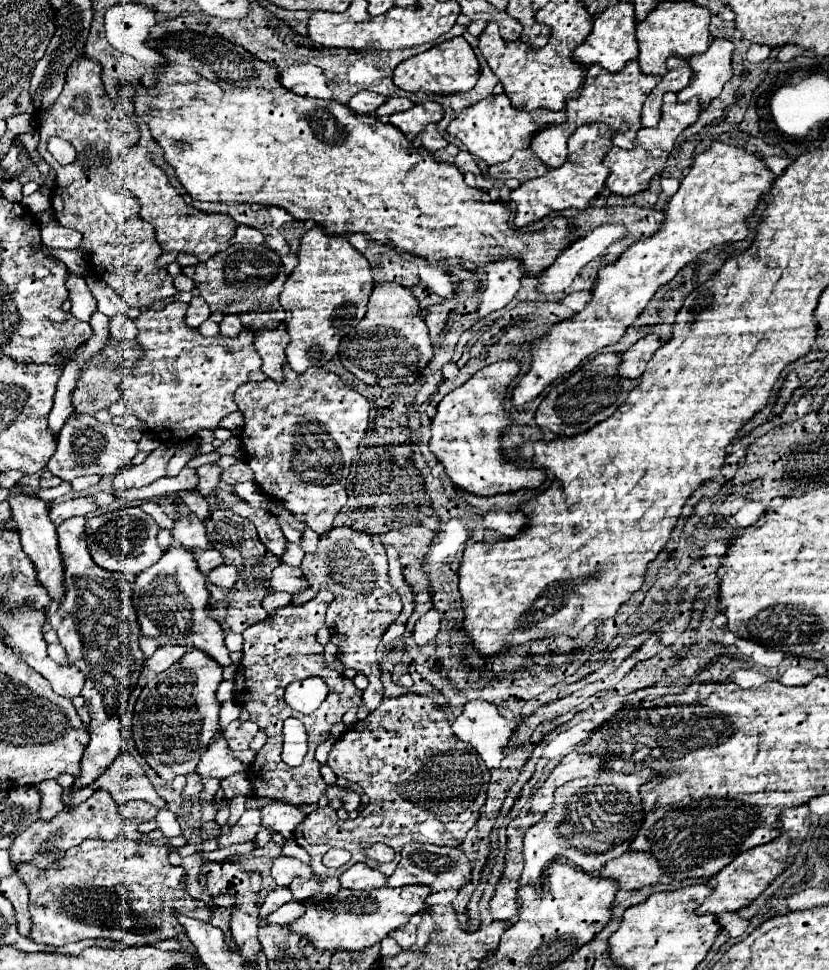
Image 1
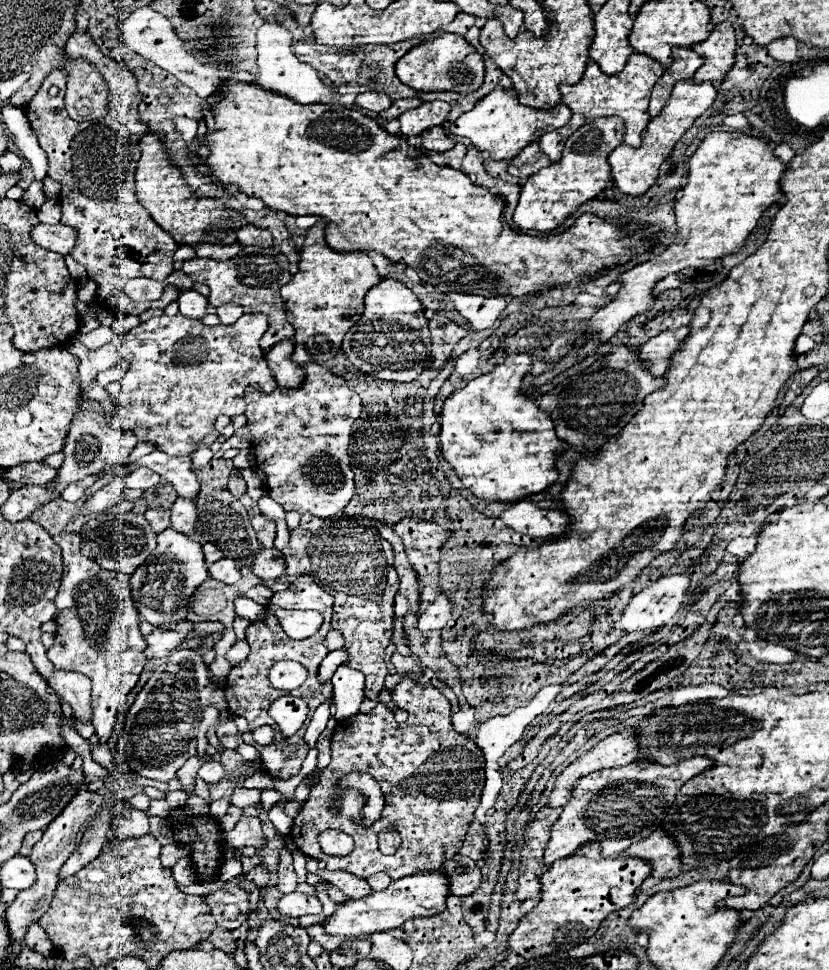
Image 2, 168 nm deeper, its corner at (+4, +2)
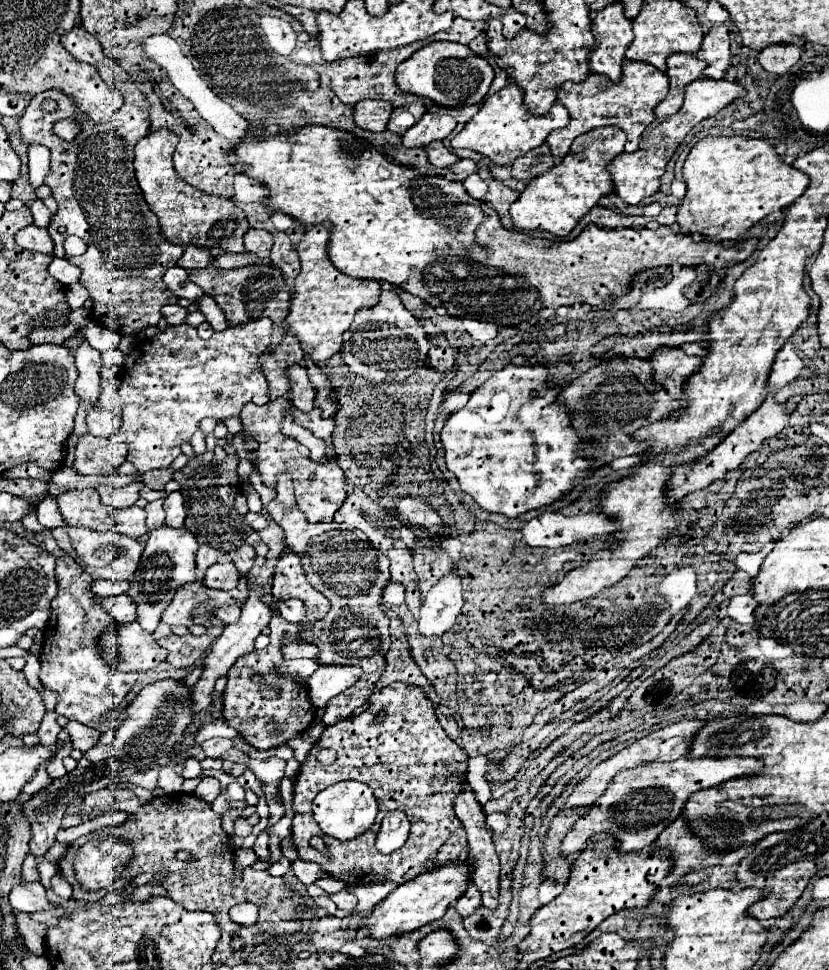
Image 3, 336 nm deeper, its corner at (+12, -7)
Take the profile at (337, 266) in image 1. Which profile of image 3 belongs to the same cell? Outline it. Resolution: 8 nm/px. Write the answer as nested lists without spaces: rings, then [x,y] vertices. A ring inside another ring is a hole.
[[[328,223],[314,225],[308,229],[298,245],[300,255],[300,273],[296,277],[294,295],[290,297],[290,311],[286,317],[286,329],[296,333],[304,355],[314,363],[328,361],[342,347],[342,335],[350,327],[354,313],[360,307],[376,305],[380,297],[380,283],[372,279],[354,279],[340,273],[328,259],[326,241],[328,239]]]

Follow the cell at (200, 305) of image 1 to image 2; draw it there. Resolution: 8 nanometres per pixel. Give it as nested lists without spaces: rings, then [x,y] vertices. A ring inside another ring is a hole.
[[[74,32],[66,44],[66,54],[70,58],[86,58],[88,62],[92,62],[104,76],[104,80],[110,86],[110,114],[102,120],[96,122],[76,122],[68,116],[66,108],[64,108],[64,92],[66,92],[66,74],[62,70],[56,70],[48,76],[48,80],[44,80],[42,88],[36,92],[36,96],[28,102],[26,106],[26,118],[30,122],[30,128],[34,130],[40,148],[46,152],[48,156],[48,176],[58,180],[62,184],[62,192],[60,192],[60,202],[62,202],[62,224],[72,226],[78,232],[76,238],[76,246],[70,252],[88,272],[88,276],[98,284],[98,302],[108,308],[108,310],[124,310],[124,312],[114,312],[116,316],[124,316],[124,314],[134,314],[140,316],[144,310],[150,308],[166,308],[170,302],[174,302],[178,296],[178,306],[180,306],[180,314],[184,316],[192,316],[192,318],[204,318],[206,314],[206,306],[208,300],[198,294],[196,290],[188,290],[182,292],[176,288],[176,292],[164,292],[162,298],[154,300],[154,302],[134,302],[124,294],[124,284],[132,278],[144,276],[144,278],[152,278],[152,280],[160,280],[164,282],[170,272],[174,270],[174,252],[178,250],[178,244],[174,242],[174,238],[164,232],[150,216],[150,212],[146,212],[142,208],[142,204],[136,200],[136,192],[134,192],[134,174],[136,174],[136,162],[140,160],[140,138],[148,132],[148,126],[140,120],[138,114],[138,104],[142,102],[142,96],[138,92],[136,86],[136,78],[134,74],[128,70],[128,66],[124,62],[116,62],[108,56],[104,56],[100,52],[100,48],[96,46],[96,42],[92,40],[92,36],[88,32]],[[56,86],[58,94],[50,96],[50,88]],[[128,310],[128,312],[126,312]]]

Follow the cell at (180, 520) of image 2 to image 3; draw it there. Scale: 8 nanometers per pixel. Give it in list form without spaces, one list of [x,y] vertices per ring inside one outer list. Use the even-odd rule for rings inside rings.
[[[172,491],[164,499],[164,511],[166,511],[166,525],[180,529],[186,519],[186,509],[184,509],[184,499],[178,491]]]

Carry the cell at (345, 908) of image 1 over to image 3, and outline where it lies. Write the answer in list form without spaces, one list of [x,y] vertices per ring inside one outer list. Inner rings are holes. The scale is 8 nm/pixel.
[[[454,861],[450,865],[434,869],[434,873],[424,873],[412,881],[406,881],[398,885],[384,901],[380,901],[366,917],[362,929],[372,939],[388,939],[398,933],[408,933],[414,929],[420,929],[422,925],[428,925],[436,919],[442,919],[446,909],[464,893],[468,887],[470,873],[466,861]]]

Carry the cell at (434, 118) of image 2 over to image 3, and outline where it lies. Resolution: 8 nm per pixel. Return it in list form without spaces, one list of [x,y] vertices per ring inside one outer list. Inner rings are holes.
[[[424,113],[422,119],[412,125],[402,135],[402,145],[404,147],[426,147],[430,141],[444,139],[452,129],[456,127],[456,121],[450,115],[438,115],[438,113]]]

